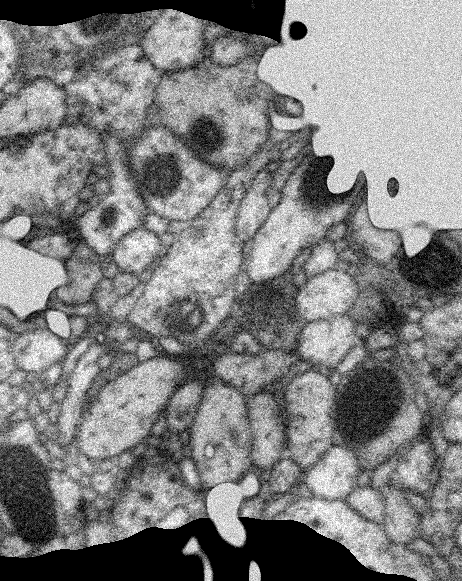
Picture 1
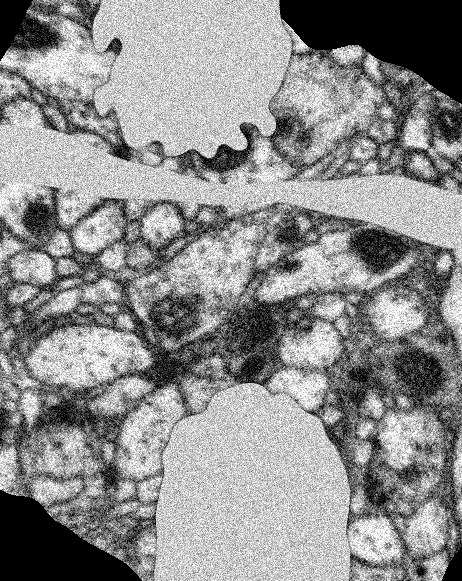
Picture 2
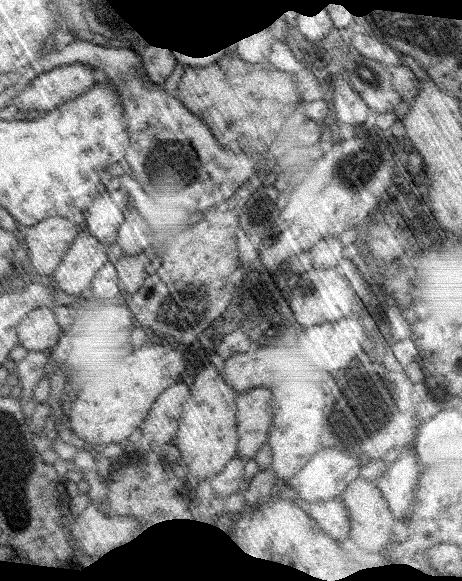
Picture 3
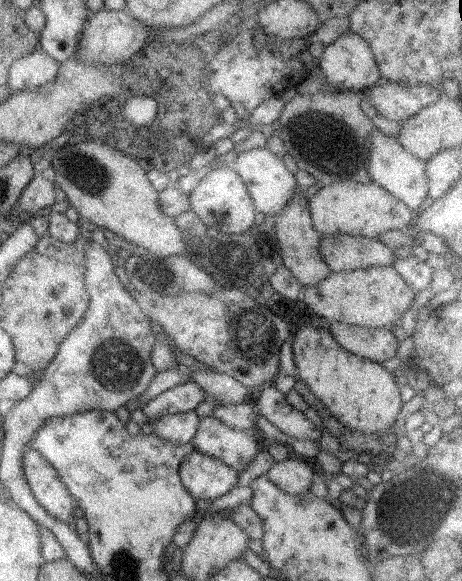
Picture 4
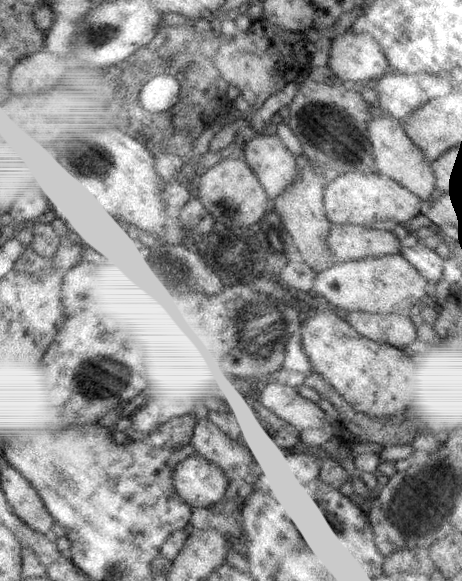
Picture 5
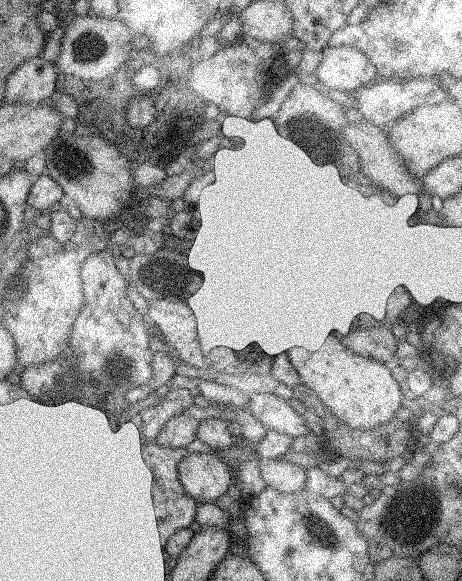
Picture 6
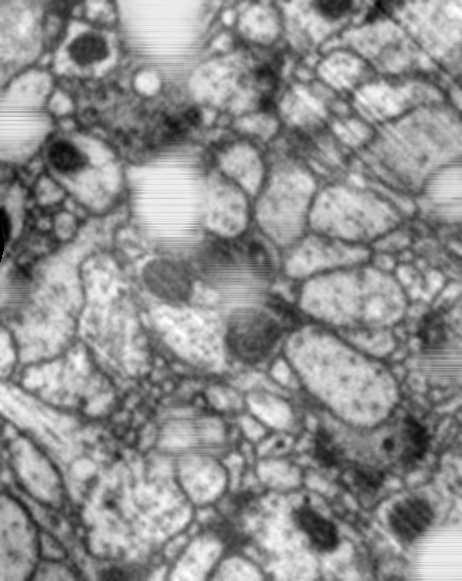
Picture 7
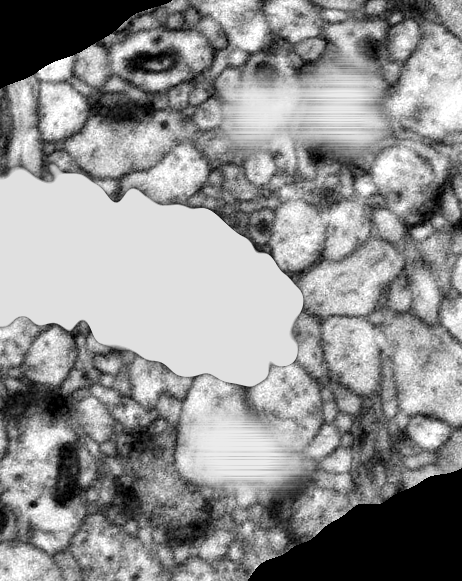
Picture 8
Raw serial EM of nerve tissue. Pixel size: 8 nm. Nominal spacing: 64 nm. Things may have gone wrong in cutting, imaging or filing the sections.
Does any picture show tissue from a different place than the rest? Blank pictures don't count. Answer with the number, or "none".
none

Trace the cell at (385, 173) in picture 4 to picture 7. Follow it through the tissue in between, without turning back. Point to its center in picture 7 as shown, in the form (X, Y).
(353, 134)

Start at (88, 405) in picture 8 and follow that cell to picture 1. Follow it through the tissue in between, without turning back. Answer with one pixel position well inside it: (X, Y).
(33, 353)

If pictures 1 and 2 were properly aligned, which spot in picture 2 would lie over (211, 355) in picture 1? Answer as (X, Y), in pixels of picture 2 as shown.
(178, 366)

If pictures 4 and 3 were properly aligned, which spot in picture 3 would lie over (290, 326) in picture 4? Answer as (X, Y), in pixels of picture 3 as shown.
(189, 345)

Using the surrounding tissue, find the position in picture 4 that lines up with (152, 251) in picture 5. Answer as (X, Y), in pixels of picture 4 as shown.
(145, 257)

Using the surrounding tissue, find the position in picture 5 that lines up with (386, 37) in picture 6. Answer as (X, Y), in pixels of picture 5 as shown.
(396, 29)

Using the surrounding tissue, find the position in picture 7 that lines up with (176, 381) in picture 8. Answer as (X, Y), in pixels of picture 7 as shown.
(282, 383)

